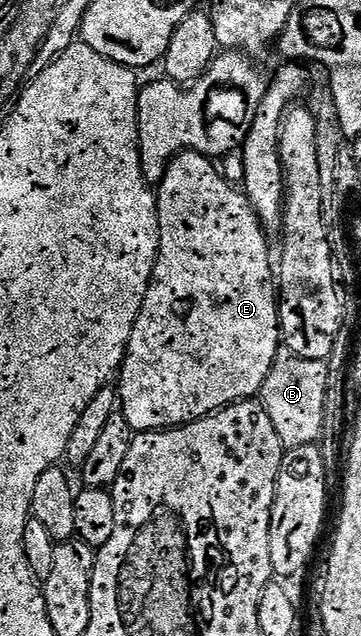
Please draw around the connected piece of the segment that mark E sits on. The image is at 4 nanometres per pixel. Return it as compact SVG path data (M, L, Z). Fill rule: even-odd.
M179 152L178 155L168 163L168 168L164 172L158 187L155 189L156 193L156 213L158 214L158 226L160 227L160 245L158 246L158 254L156 255L156 265L152 271L152 277L148 283L146 290L146 298L142 302L142 310L138 314L138 318L134 322L134 330L130 334L130 342L128 349L124 355L124 362L120 365L118 373L118 408L119 411L126 418L126 422L131 426L133 433L137 432L158 432L166 428L175 428L182 424L190 424L193 420L200 420L204 416L210 416L220 411L221 408L228 407L229 404L239 404L241 400L253 399L263 389L266 378L270 374L270 370L276 361L277 352L282 348L282 337L280 335L280 306L278 303L278 280L274 275L274 256L268 253L268 240L264 228L260 224L260 220L256 216L256 211L252 209L251 202L248 197L244 195L239 187L236 188L215 168L213 161L209 157L202 155L200 152Z

